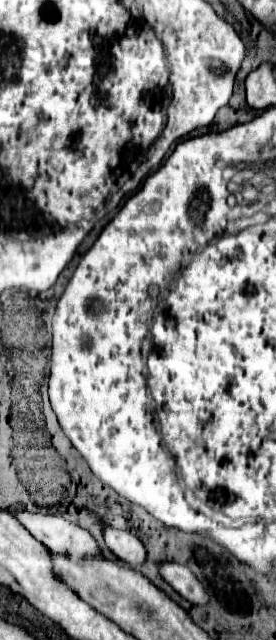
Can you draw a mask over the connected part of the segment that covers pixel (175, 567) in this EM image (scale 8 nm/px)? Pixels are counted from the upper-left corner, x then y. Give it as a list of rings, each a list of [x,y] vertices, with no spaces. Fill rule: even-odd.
[[[165,562],[159,566],[163,578],[175,588],[175,592],[179,592],[185,600],[189,600],[191,604],[203,606],[211,602],[211,596],[207,594],[205,586],[195,578],[195,574],[181,564],[175,562]]]

